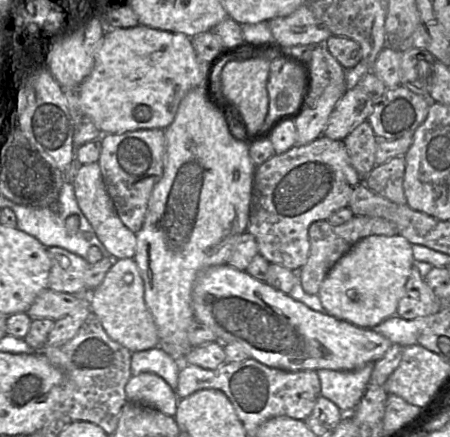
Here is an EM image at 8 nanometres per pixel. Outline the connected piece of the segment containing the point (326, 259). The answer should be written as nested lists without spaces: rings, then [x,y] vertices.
[[[354,215],[341,225],[333,225],[328,220],[318,220],[309,227],[310,252],[307,262],[301,268],[303,290],[311,295],[318,295],[320,285],[334,264],[347,253],[359,240],[370,235],[393,236],[398,234],[394,223],[380,218]]]

